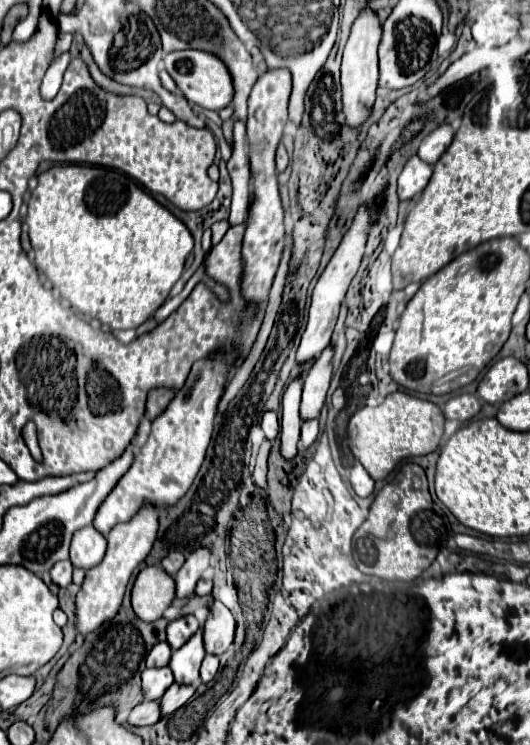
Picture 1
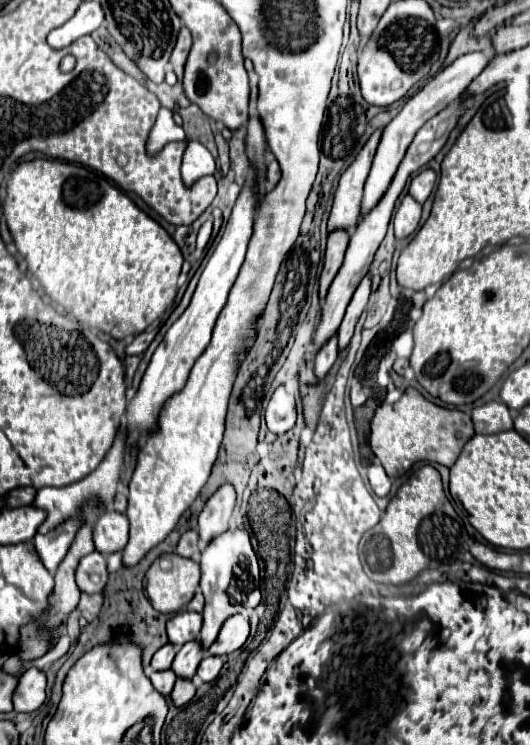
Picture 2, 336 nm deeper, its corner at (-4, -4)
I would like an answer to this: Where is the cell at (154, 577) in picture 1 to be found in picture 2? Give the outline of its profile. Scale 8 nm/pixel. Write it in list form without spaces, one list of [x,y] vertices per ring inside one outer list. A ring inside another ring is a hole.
[[[180,555],[166,557],[172,561],[172,569],[164,571],[158,561],[154,561],[146,571],[144,591],[156,611],[178,613],[194,597],[200,581],[200,565]]]

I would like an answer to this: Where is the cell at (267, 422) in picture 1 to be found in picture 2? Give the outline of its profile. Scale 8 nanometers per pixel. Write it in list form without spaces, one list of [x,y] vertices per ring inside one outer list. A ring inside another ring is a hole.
[[[278,387],[266,409],[266,425],[272,433],[284,435],[296,423],[296,399]]]

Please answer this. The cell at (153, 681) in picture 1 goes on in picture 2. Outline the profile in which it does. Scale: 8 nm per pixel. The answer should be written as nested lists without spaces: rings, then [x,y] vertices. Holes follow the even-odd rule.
[[[170,669],[168,671],[152,671],[150,681],[152,681],[156,691],[160,691],[164,697],[168,697],[172,687],[174,687],[174,683],[176,683],[176,675]]]

